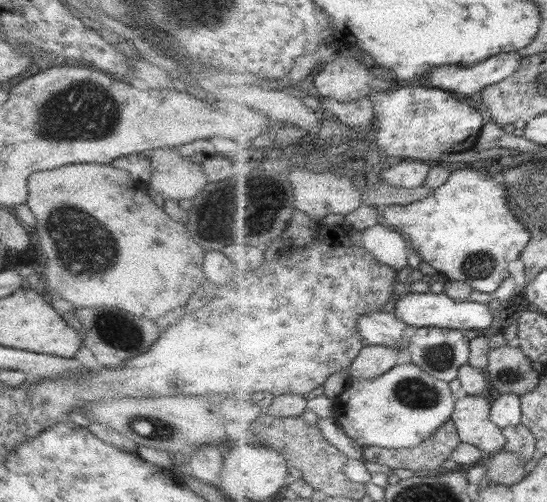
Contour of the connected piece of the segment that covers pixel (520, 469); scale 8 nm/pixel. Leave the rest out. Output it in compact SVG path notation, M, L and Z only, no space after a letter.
M502 451L485 460L488 474L482 485L499 484L514 485L520 483L526 475L526 460L516 452Z

